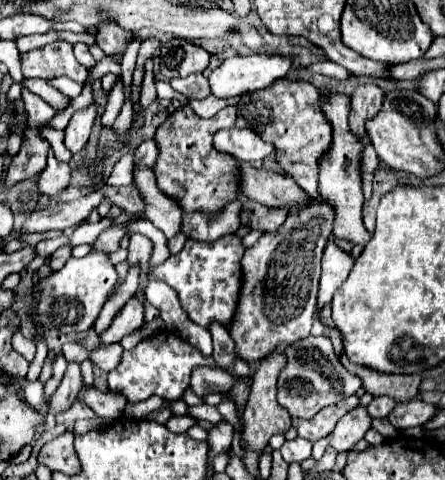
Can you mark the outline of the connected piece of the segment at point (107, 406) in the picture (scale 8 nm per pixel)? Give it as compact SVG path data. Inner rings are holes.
M84 387L80 391L80 399L100 417L118 417L118 413L126 407L126 399L122 399L120 395L114 395L112 391L102 393L96 387Z

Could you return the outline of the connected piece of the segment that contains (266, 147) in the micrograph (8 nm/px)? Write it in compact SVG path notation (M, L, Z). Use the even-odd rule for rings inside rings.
M220 129L214 133L214 147L232 155L238 161L260 161L274 151L274 145L264 141L252 129Z

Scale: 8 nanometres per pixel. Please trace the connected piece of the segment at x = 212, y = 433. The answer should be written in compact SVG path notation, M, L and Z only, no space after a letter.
M220 421L212 429L208 429L208 459L226 453L230 449L234 431L236 431L234 425L228 421Z

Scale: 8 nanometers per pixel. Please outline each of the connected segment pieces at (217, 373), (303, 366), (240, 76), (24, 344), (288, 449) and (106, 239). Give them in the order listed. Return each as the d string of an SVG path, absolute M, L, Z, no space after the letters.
M196 367L192 373L190 387L198 397L204 397L208 393L226 393L230 391L234 383L234 377L220 367Z
M322 335L322 337L304 337L290 347L286 347L286 357L288 365L278 377L278 403L288 409L292 417L302 417L302 419L312 419L320 409L334 405L350 395L354 395L362 381L348 373L340 359L334 353L332 341Z
M254 53L248 57L236 55L224 59L208 77L214 97L236 97L246 91L262 89L274 83L274 79L286 77L292 67L292 57Z
M14 333L14 337L12 337L12 347L14 347L18 353L22 353L26 361L32 361L32 359L34 359L36 347L34 347L34 343L32 343L30 339L26 339L22 333Z
M296 437L292 441L286 441L282 447L280 447L280 453L284 457L286 463L294 463L294 461L304 461L310 457L312 453L312 443L308 439L302 439L302 437Z
M128 221L128 223L124 223L124 225L114 225L114 227L104 229L104 231L100 233L100 237L96 239L96 243L94 243L96 251L98 251L98 253L114 253L114 251L120 247L122 237L128 233L128 225L130 225L130 223L132 223L132 221Z

